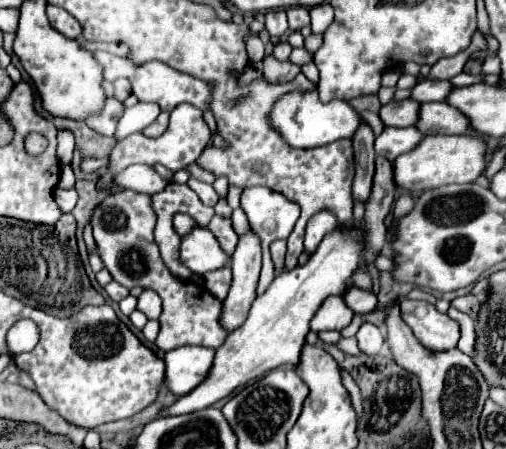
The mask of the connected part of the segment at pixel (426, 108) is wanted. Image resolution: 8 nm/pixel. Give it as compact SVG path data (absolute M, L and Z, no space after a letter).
M426 102L420 108L420 120L416 122L422 134L464 134L470 128L470 120L446 102Z

